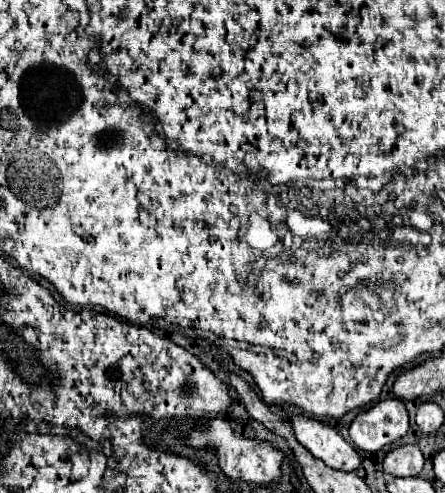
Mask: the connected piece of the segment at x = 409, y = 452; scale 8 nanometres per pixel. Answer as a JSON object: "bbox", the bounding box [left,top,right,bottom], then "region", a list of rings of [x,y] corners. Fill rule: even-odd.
{"bbox":[384,445,424,477],"region":[[[400,445],[384,457],[384,473],[392,477],[418,477],[424,467],[424,455],[416,445]]]}

